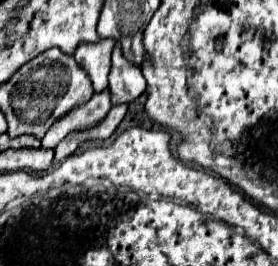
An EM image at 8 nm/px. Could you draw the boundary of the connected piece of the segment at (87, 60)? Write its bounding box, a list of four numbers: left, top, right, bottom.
[74,38,114,92]

